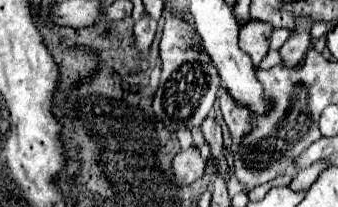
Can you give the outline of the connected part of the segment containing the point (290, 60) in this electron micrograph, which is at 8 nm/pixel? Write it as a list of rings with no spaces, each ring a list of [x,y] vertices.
[[[295,17],[295,27],[291,29],[291,37],[285,41],[285,45],[279,49],[281,65],[283,67],[297,67],[311,45],[311,27],[313,19],[309,17]]]

